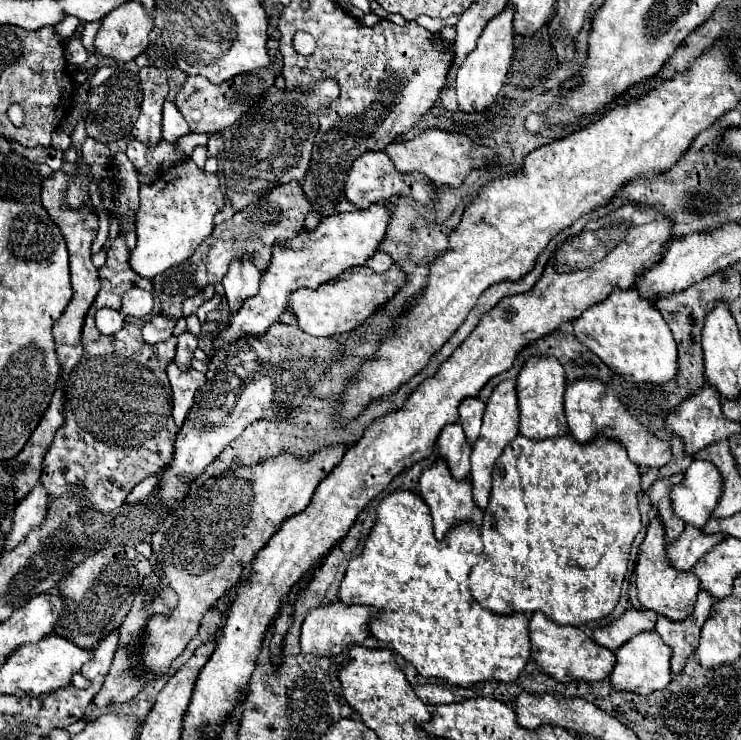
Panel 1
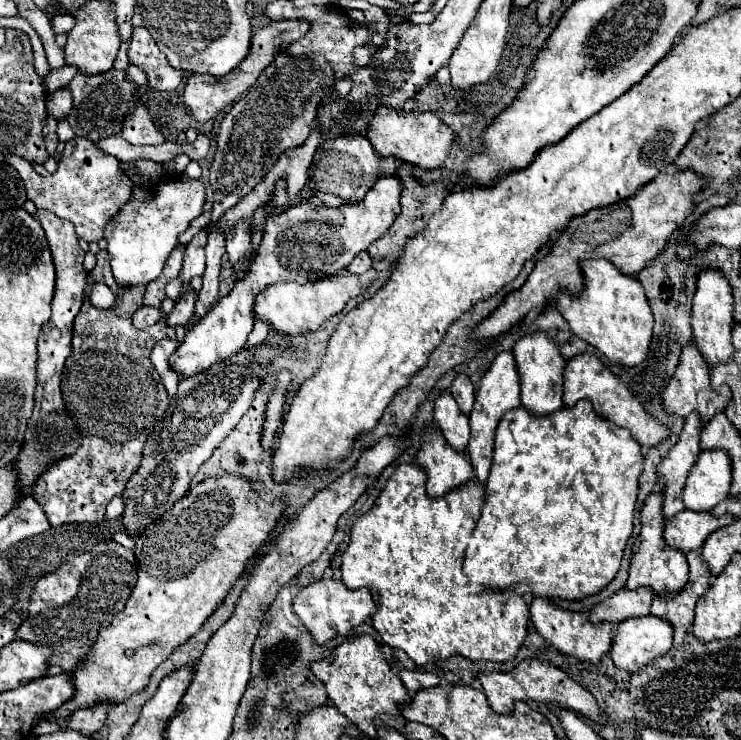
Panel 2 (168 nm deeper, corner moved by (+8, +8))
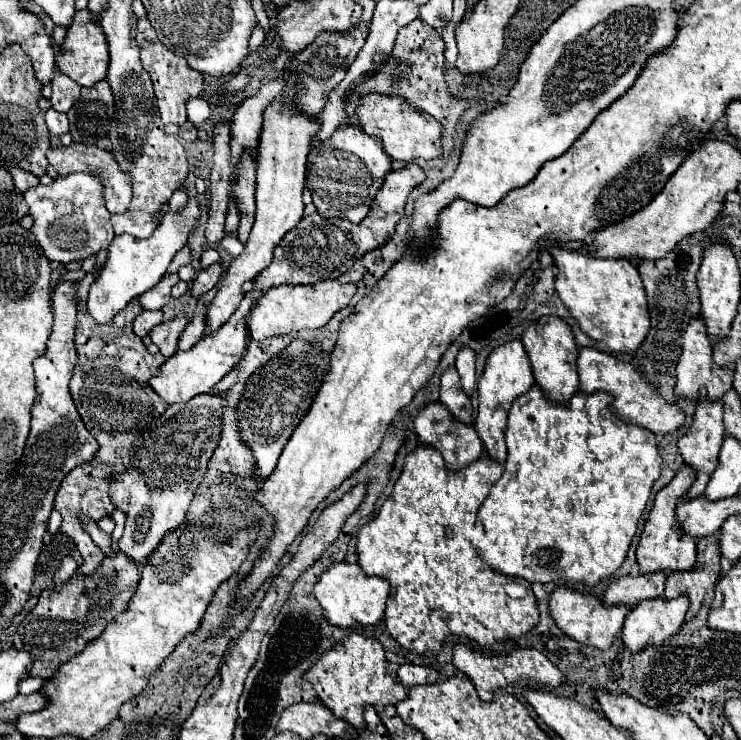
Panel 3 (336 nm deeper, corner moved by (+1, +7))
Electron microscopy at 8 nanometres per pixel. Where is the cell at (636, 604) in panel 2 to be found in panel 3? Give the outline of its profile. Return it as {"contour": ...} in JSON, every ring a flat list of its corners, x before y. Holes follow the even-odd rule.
{"contour":[[643,573,637,577,619,577,613,579,603,595,605,605,625,605,625,607,635,607,643,599,653,599,663,595,665,587,665,577,667,573]]}

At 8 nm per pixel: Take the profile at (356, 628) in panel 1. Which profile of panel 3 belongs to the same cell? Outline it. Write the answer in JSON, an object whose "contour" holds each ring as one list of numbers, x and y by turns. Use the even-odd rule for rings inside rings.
{"contour":[[335,563,331,565,315,585,315,597,323,605,325,617,333,625,353,627,353,625,375,625,383,619,383,605,389,597,389,581,383,577,365,575,359,563]]}

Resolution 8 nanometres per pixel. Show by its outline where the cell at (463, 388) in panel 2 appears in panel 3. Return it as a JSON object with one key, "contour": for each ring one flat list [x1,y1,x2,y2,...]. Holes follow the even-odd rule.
{"contour":[[469,347,459,349,455,367,457,367,459,375,461,375,463,391,465,391,467,395,471,395,473,389,475,389,475,385,477,385,477,379,475,379,475,351,469,349]]}

